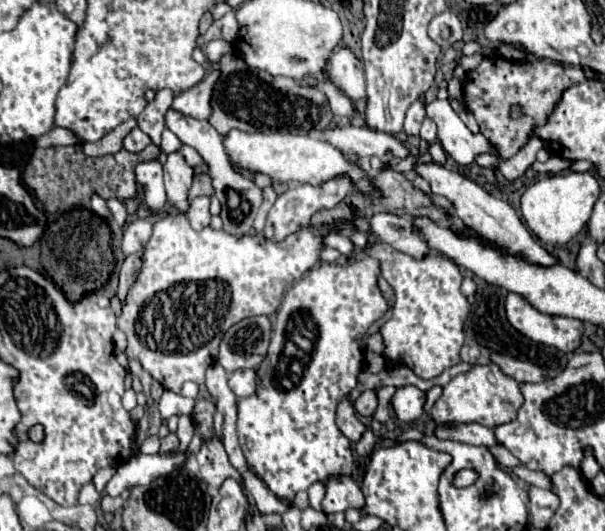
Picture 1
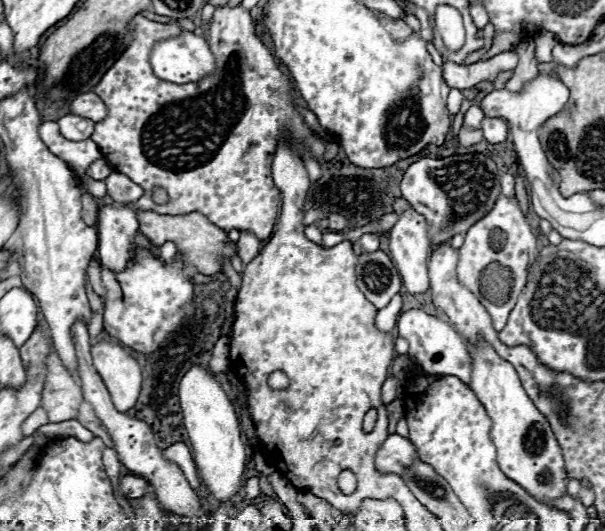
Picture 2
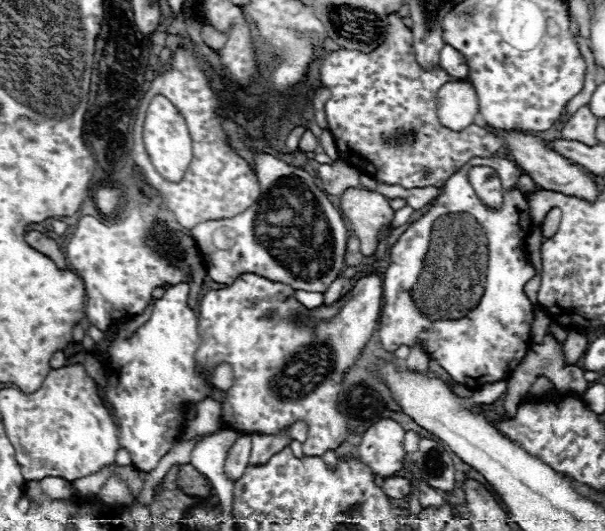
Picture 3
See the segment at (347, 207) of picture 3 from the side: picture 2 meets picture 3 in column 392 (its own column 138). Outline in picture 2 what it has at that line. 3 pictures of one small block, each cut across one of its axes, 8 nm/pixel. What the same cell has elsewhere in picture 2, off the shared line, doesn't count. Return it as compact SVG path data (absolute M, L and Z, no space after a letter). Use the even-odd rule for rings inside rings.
M138 212L140 218L140 230L150 238L152 244L162 246L166 240L176 242L178 252L184 254L184 262L188 266L194 266L198 272L206 276L214 276L222 270L222 260L232 260L238 254L236 242L228 238L224 230L218 226L210 224L202 214L190 212L190 214L180 214L180 216L170 216L170 214L156 214L156 212Z

